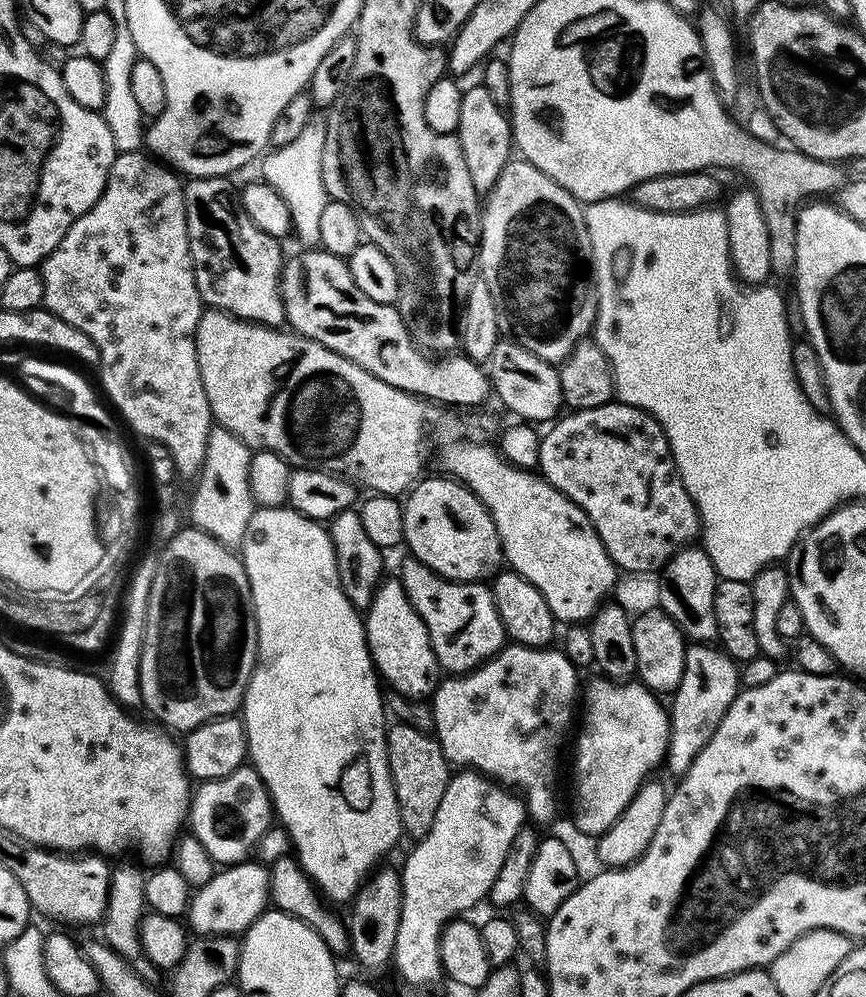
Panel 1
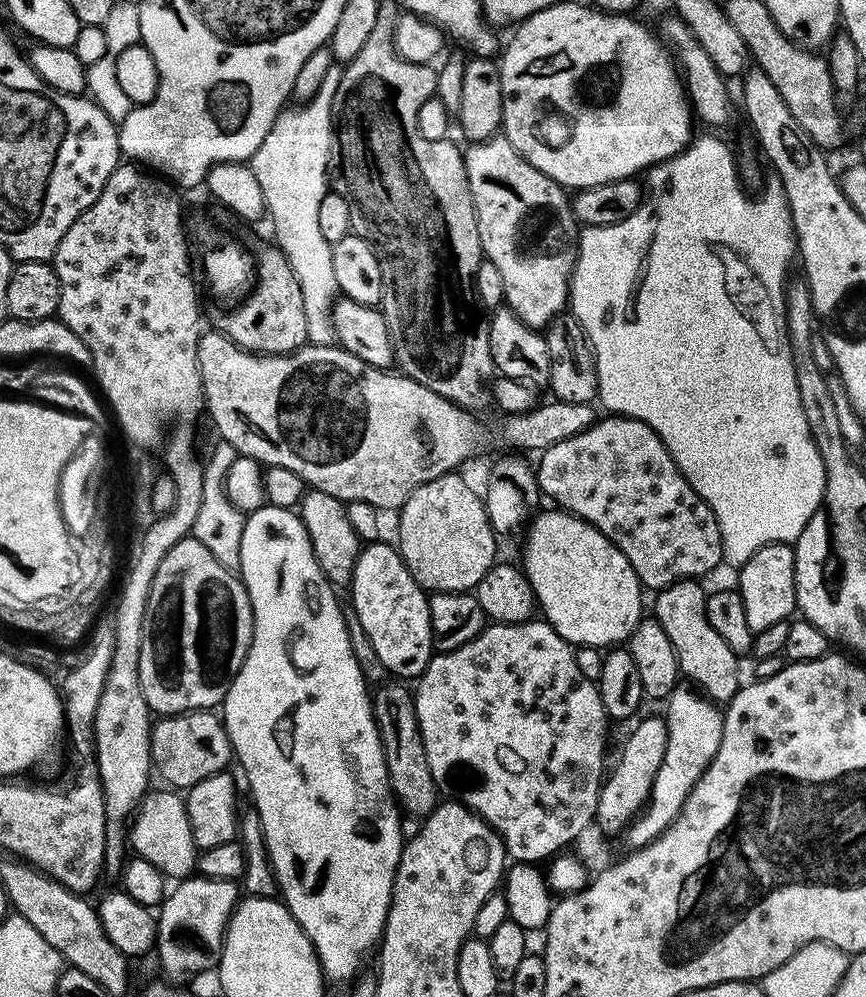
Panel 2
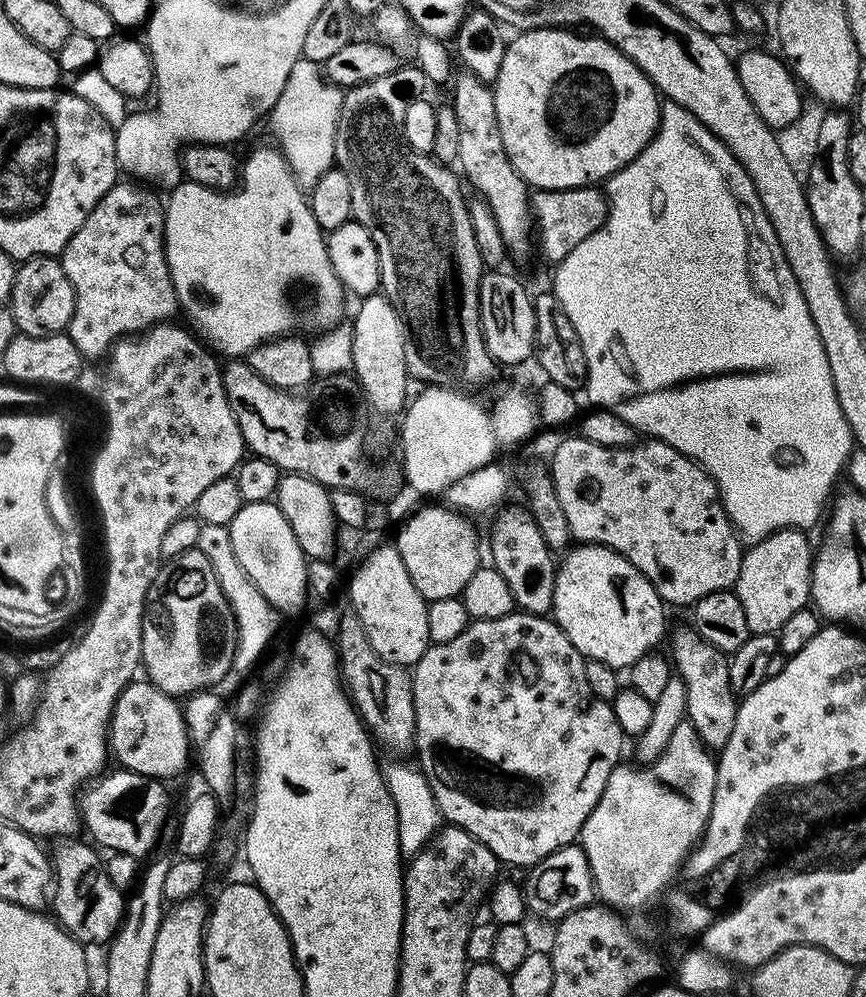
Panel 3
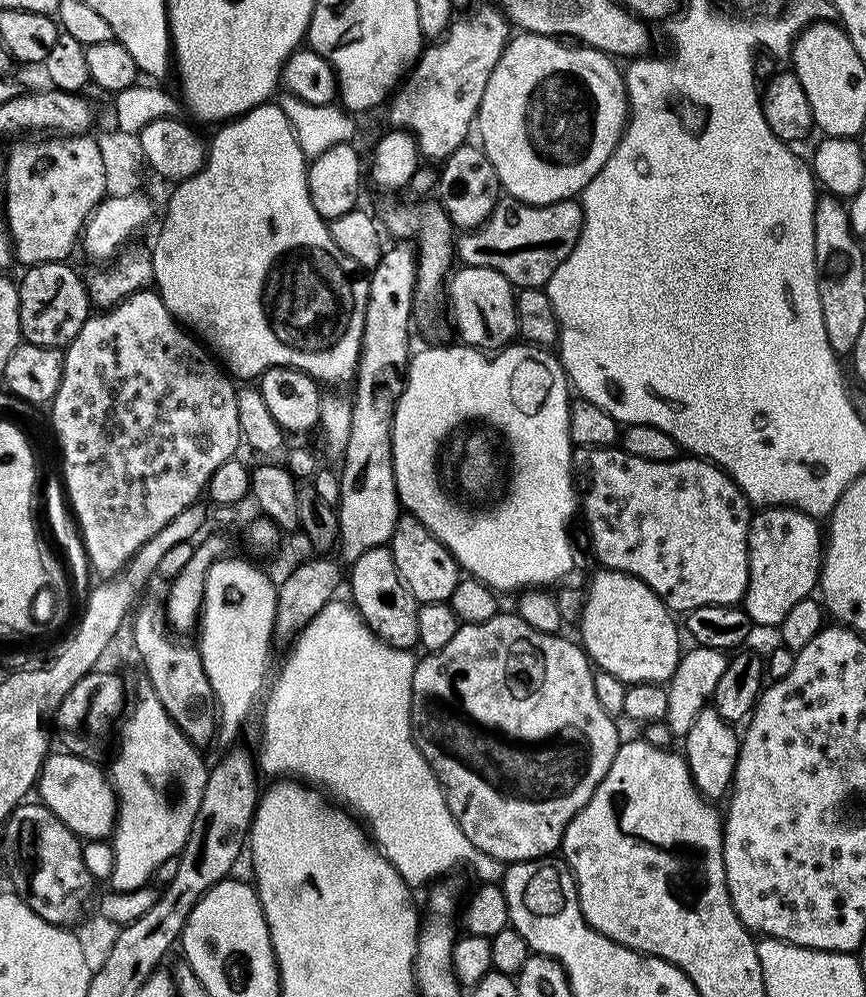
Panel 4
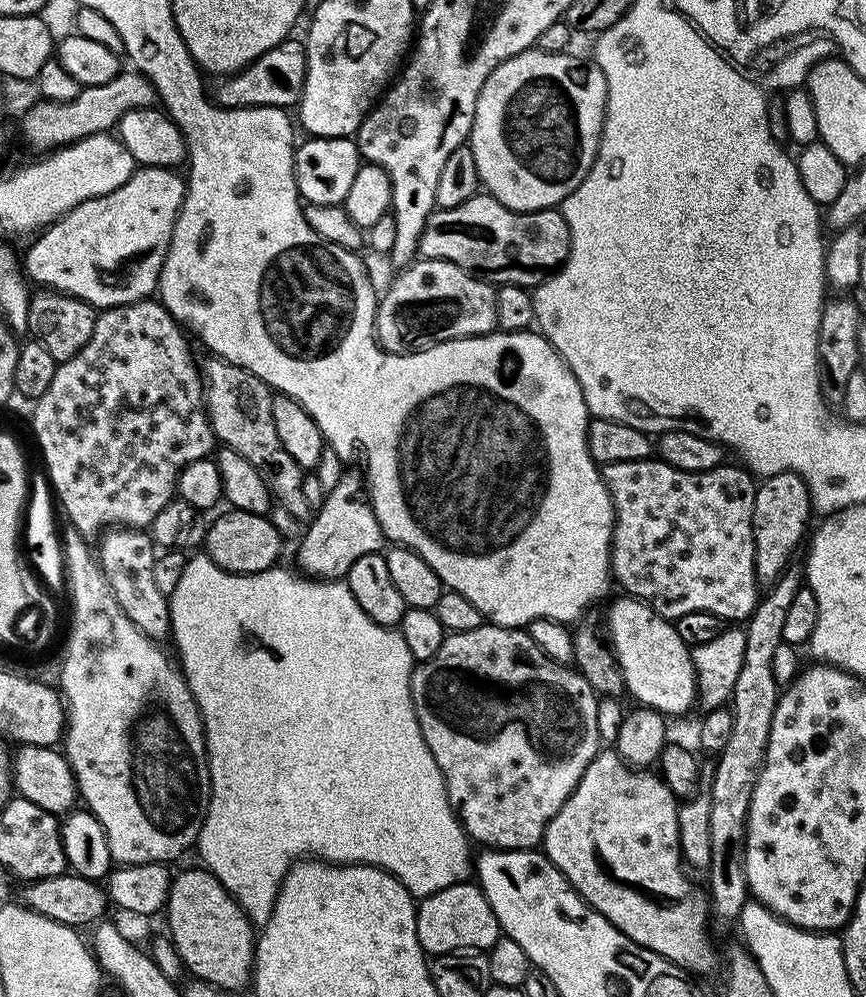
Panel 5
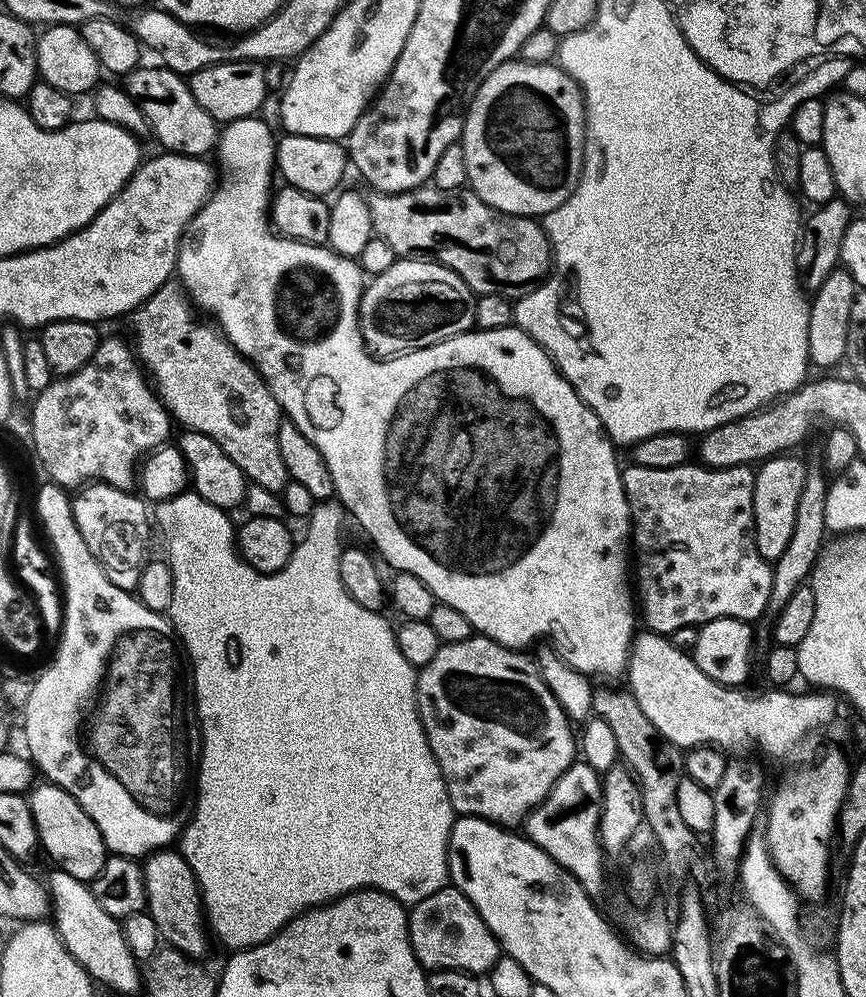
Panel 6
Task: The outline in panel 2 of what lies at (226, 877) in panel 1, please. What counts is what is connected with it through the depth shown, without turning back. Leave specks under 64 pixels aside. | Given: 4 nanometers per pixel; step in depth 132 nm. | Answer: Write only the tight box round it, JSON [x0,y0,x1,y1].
[154,874,242,981]

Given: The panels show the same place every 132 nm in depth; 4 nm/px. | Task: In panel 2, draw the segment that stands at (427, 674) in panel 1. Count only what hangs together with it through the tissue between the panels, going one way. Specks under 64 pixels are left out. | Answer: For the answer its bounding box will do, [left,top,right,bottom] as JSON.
[350,542,434,678]

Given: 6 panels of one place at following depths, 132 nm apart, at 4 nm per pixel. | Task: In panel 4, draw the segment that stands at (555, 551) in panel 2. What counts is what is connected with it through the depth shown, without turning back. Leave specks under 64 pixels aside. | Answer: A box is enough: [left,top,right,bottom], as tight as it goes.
[578,570,682,684]

